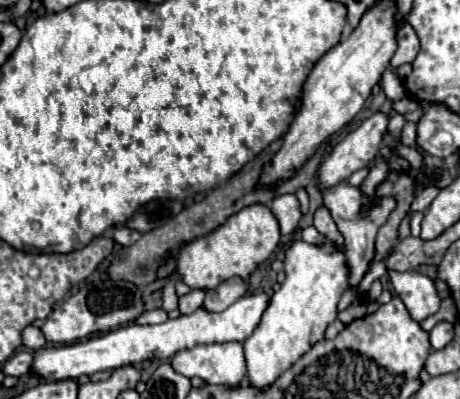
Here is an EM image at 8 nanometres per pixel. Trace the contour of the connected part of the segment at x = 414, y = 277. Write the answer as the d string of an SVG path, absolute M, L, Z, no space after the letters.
M390 272L390 282L416 322L422 322L438 310L440 298L428 276L418 272Z

